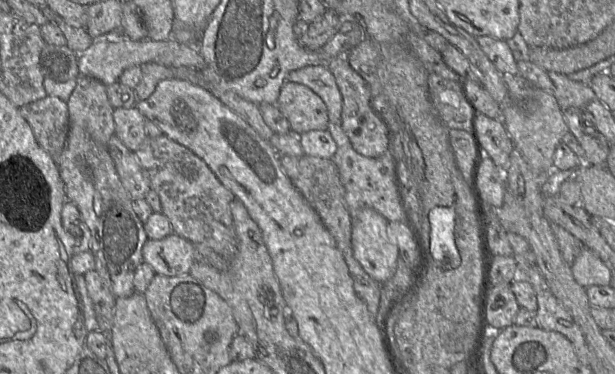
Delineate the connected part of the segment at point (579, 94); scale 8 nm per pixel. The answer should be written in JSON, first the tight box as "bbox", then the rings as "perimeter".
{"bbox":[548,71,596,114],"perimeter":[[[552,71],[548,72],[548,76],[554,85],[553,95],[562,112],[569,108],[577,108],[582,110],[584,114],[584,108],[586,105],[589,104],[594,98],[596,98],[590,84],[584,84],[580,81],[571,80],[567,75]]]}

